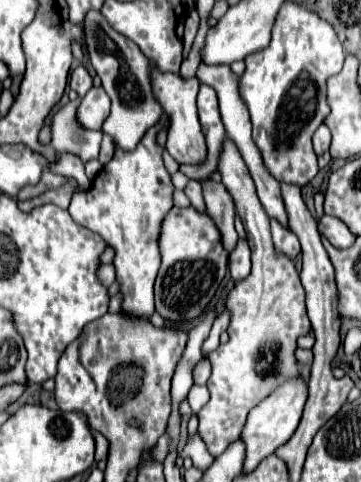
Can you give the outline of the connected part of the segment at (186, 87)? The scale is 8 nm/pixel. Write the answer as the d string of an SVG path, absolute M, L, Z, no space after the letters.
M151 63L151 83L155 91L155 99L159 99L159 105L165 107L165 113L169 115L169 131L167 131L167 143L165 149L179 161L179 163L201 163L207 155L205 149L205 137L201 133L201 125L198 118L196 98L199 91L199 81L195 77L183 79L177 73L163 73L159 67Z

